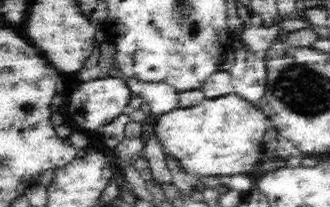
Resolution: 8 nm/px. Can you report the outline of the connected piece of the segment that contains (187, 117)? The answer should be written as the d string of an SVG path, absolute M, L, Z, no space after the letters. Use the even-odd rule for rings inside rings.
M231 93L216 99L205 99L201 104L191 108L175 108L161 114L155 130L161 140L164 154L175 156L181 162L181 168L195 176L233 176L233 174L250 174L251 170L262 161L263 137L267 132L268 116L253 103Z

